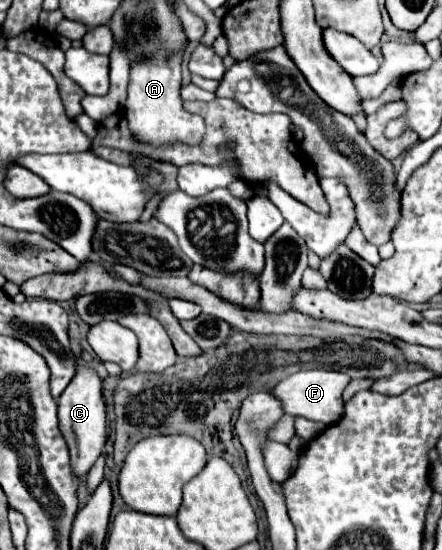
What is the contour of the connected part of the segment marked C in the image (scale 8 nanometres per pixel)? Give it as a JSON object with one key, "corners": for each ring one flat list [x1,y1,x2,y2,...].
{"corners":[[77,365,77,375,67,385,63,395,57,401,59,405,59,429,67,441,71,453,71,469,77,479,87,477,89,469,103,455,103,447,107,441,105,431,105,403,101,399,101,379,99,375,83,365]]}

